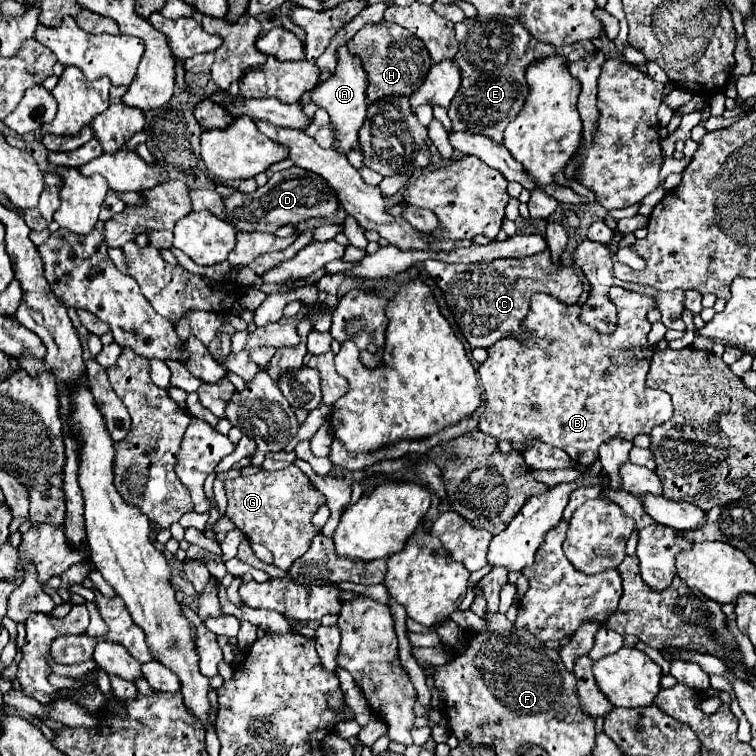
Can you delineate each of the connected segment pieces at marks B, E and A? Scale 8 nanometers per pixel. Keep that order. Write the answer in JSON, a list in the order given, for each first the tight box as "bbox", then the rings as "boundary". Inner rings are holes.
[{"bbox":[477,286,673,466],"boundary":[[[613,286],[611,302],[619,310],[619,326],[615,334],[599,334],[591,326],[579,322],[579,306],[563,306],[559,300],[547,294],[535,294],[531,298],[531,310],[523,320],[523,328],[533,332],[533,340],[517,342],[507,338],[489,346],[489,358],[479,366],[477,374],[485,390],[487,402],[485,412],[479,420],[479,430],[493,436],[497,442],[511,440],[517,452],[527,450],[533,442],[541,440],[551,446],[565,450],[573,462],[591,466],[599,460],[599,446],[613,438],[633,440],[637,434],[649,434],[655,426],[665,424],[673,416],[671,396],[663,390],[653,390],[645,384],[649,362],[653,358],[653,348],[647,344],[647,332],[651,324],[647,312],[657,306],[657,298]]]},{"bbox":[449,18,599,144],"boundary":[[[465,18],[463,22],[455,24],[455,34],[459,40],[459,52],[453,60],[461,72],[461,88],[449,106],[453,130],[483,134],[495,144],[503,144],[507,124],[519,116],[527,100],[527,66],[541,58],[555,56],[555,52],[561,54],[567,64],[599,52],[593,42],[579,42],[569,48],[553,48],[551,44],[543,44],[531,38],[531,34],[515,18]]]},{"bbox":[311,46,367,154],"boundary":[[[341,46],[337,50],[337,54],[339,54],[339,64],[335,68],[335,74],[313,90],[311,100],[317,108],[327,110],[327,114],[331,118],[333,150],[347,154],[349,150],[353,150],[359,144],[359,130],[367,118],[367,94],[365,94],[367,76],[363,72],[363,68],[359,66],[359,60],[349,54],[347,46]]]}]

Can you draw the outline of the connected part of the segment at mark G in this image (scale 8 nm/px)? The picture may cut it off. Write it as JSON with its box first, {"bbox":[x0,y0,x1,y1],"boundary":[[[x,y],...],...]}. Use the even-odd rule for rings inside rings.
{"bbox":[225,464,325,570],"boundary":[[[295,464],[283,468],[283,470],[273,470],[273,472],[257,472],[253,476],[239,476],[235,480],[227,480],[225,482],[225,488],[227,488],[227,516],[233,520],[233,524],[237,528],[241,528],[247,538],[251,542],[259,542],[263,544],[267,550],[271,550],[273,558],[275,558],[275,566],[287,570],[293,560],[297,560],[299,556],[303,556],[311,544],[311,538],[319,532],[313,524],[311,524],[311,518],[313,514],[317,512],[317,508],[321,504],[325,504],[325,496],[311,488],[311,482],[307,478],[307,474],[303,474]]]}

